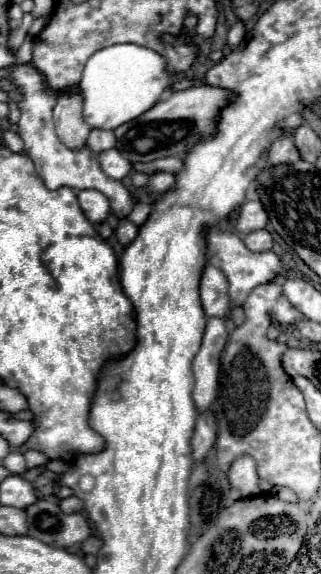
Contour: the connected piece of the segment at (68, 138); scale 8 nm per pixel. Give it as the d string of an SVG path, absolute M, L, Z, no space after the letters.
M76 90L58 94L58 102L54 108L54 122L60 140L68 148L80 150L86 146L90 126L82 118L82 98Z

